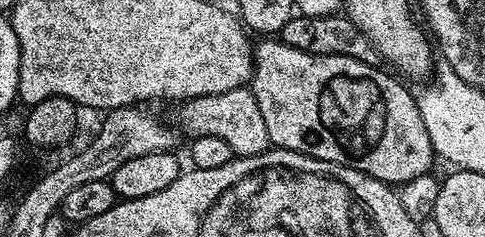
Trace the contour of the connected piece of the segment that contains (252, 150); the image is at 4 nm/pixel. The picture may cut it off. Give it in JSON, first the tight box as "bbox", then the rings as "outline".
{"bbox":[179,86,271,157],"outline":[[[250,86],[229,89],[229,93],[213,93],[188,100],[180,109],[179,123],[188,131],[188,136],[221,137],[233,149],[236,157],[240,155],[260,155],[271,147],[269,129],[265,129],[265,117],[253,97]]]}

